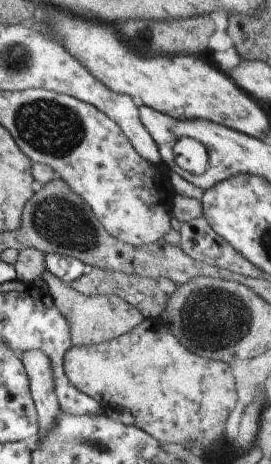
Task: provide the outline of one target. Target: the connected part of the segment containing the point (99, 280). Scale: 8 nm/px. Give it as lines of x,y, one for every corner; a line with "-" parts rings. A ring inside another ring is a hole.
92,267
87,274
82,273
80,278
70,282
72,290
83,294
92,295
114,295
125,300
130,306
134,306
140,314
146,317
156,317
164,310
168,296
174,292
175,284
166,277
144,277
141,275
127,273
125,269
119,271
105,270
100,267

